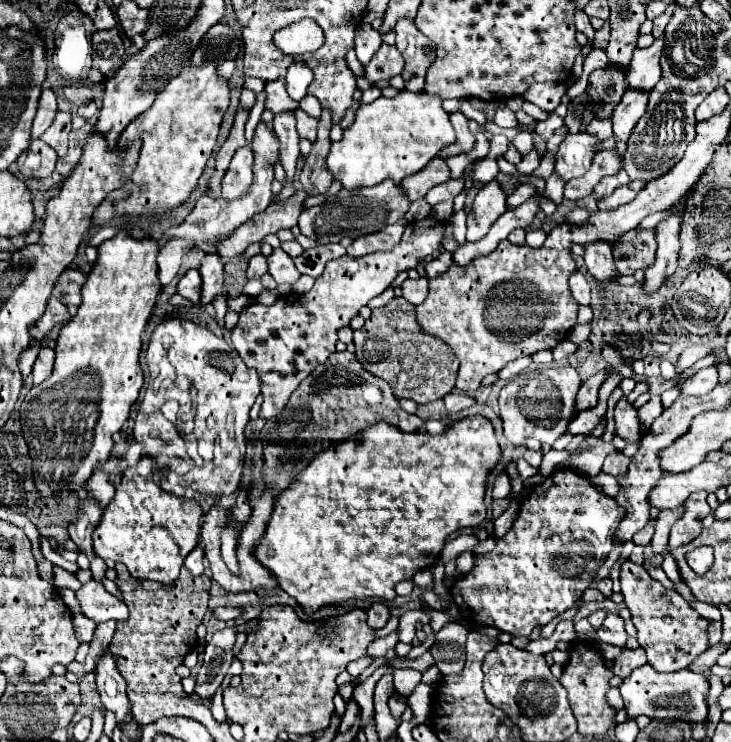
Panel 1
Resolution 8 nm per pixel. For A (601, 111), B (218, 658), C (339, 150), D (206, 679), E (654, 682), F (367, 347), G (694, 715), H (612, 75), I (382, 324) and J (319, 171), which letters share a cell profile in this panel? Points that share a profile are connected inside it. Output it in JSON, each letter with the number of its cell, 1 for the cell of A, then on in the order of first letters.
{"A":1,"B":2,"C":3,"D":2,"E":4,"F":5,"G":4,"H":1,"I":5,"J":6}

